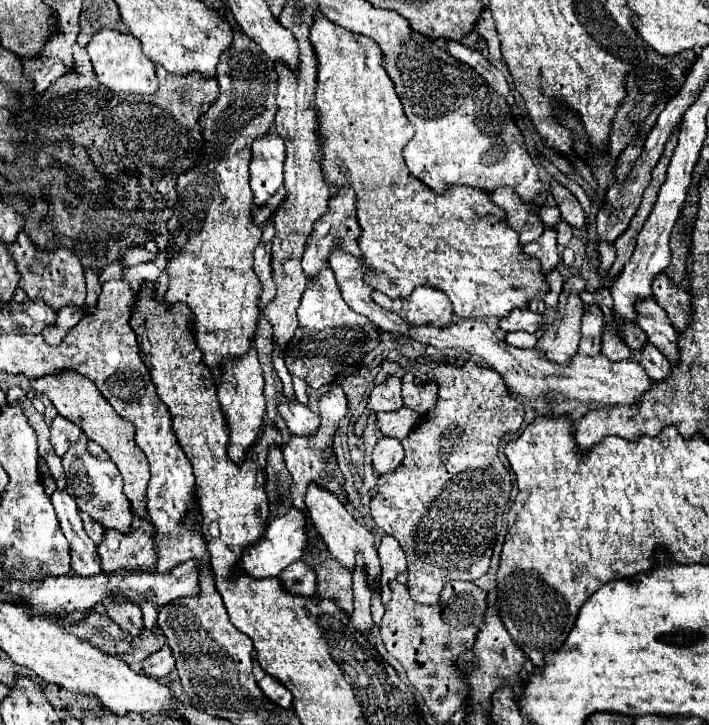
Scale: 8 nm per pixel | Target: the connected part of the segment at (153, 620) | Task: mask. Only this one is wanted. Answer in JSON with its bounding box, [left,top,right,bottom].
[139,599,157,629]

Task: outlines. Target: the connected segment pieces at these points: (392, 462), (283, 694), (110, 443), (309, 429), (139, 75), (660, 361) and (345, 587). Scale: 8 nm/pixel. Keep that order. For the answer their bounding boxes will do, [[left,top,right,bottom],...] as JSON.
[[373,437,403,475],[259,675,293,707],[31,371,151,517],[277,397,319,435],[87,29,157,95],[639,343,669,381],[315,535,353,615]]

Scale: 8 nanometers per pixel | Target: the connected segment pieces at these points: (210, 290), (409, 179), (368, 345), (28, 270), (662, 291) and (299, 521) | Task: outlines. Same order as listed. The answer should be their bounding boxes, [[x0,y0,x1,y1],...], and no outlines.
[[165,31,277,375],[311,13,549,319],[283,269,377,389],[11,231,85,311],[653,273,693,331],[239,507,309,579]]

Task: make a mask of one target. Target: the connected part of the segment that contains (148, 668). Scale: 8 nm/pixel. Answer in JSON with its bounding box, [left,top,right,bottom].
[143,645,175,677]

